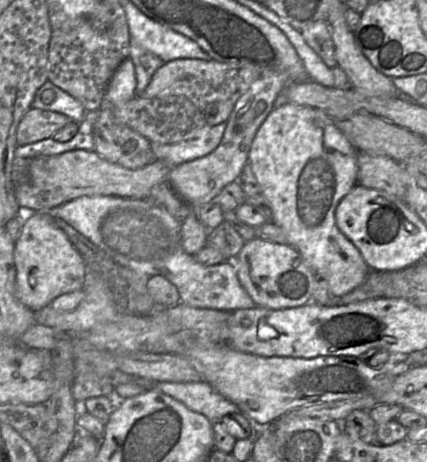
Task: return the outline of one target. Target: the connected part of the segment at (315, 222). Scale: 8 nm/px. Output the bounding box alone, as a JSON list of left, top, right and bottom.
[248,102,371,297]

